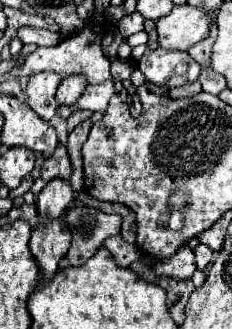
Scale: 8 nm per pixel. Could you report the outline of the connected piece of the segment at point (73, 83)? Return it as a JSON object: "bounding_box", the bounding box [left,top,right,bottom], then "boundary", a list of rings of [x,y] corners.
{"bounding_box":[55,74,89,106],"boundary":[[[73,74],[73,76],[65,78],[65,80],[61,80],[59,90],[57,90],[57,94],[55,94],[57,102],[59,102],[59,104],[65,104],[65,106],[75,104],[77,98],[85,92],[87,84],[89,84],[89,82],[87,82],[87,78],[83,78],[83,74]]]}

